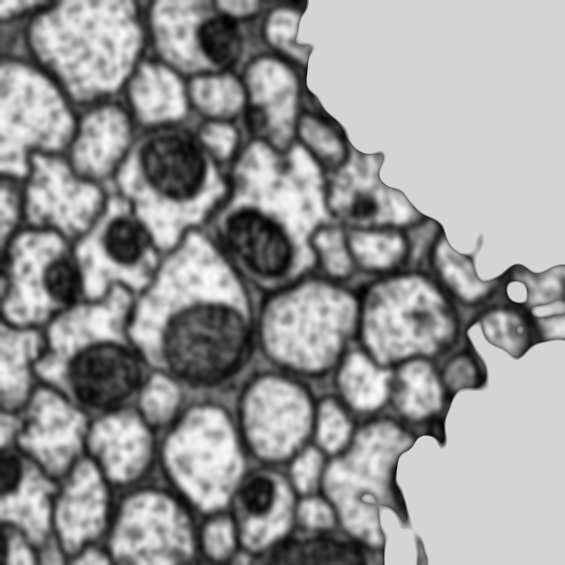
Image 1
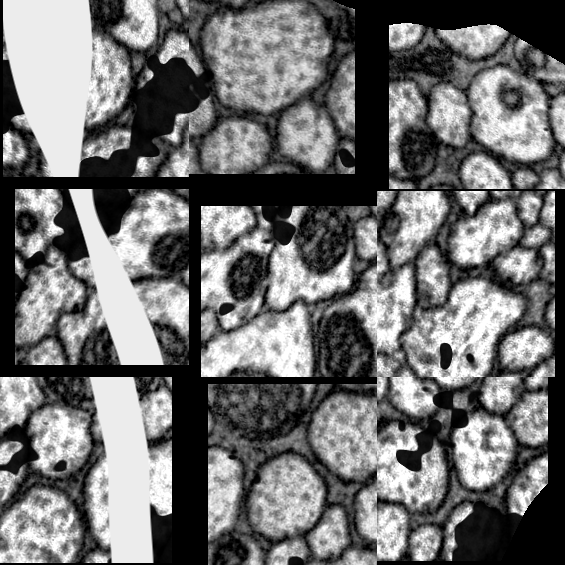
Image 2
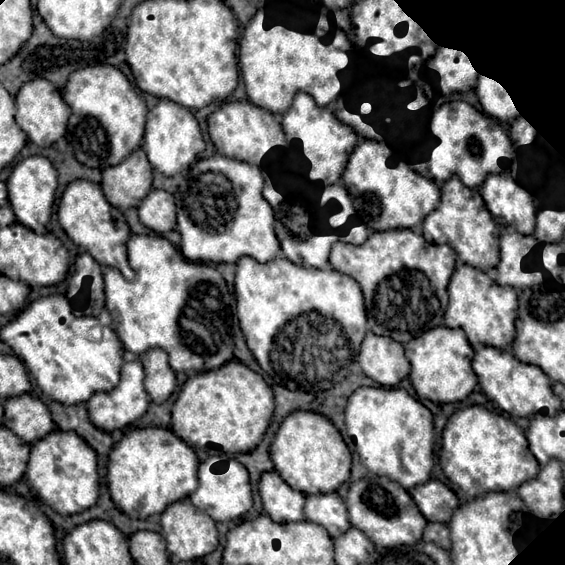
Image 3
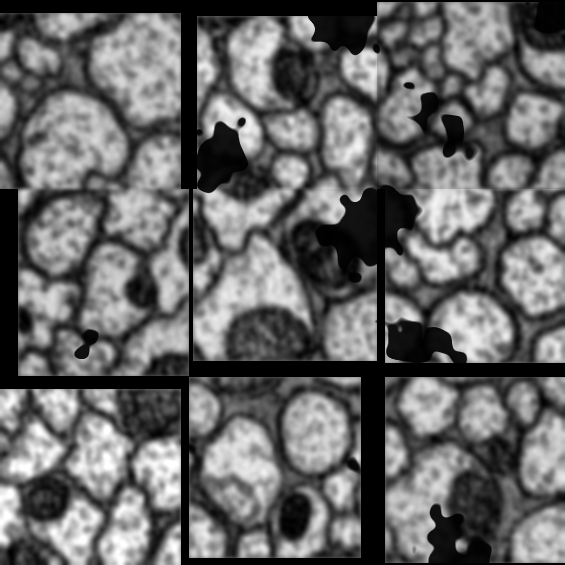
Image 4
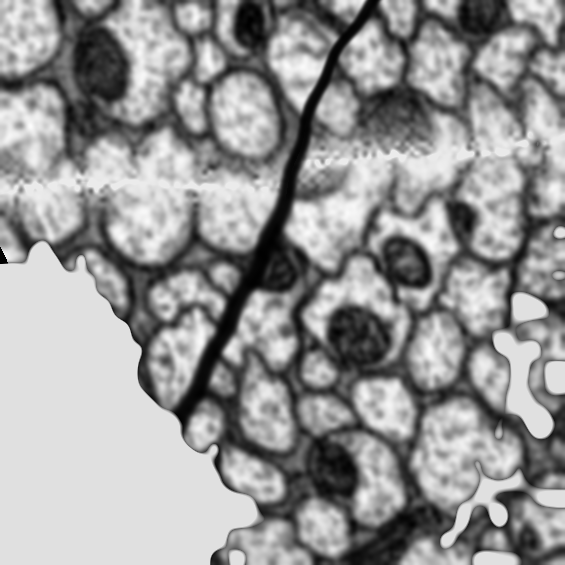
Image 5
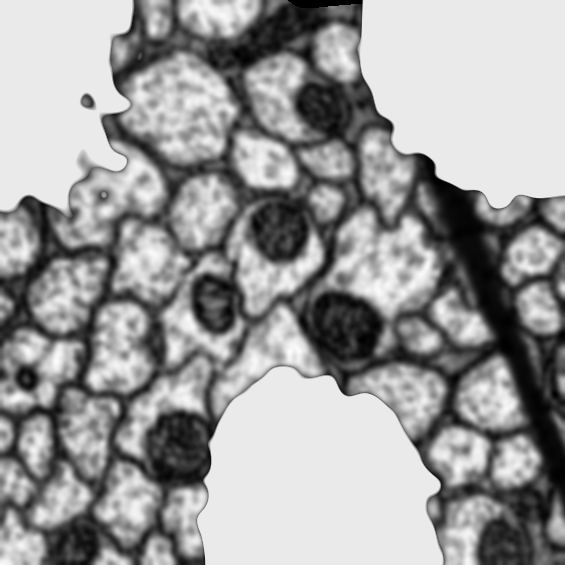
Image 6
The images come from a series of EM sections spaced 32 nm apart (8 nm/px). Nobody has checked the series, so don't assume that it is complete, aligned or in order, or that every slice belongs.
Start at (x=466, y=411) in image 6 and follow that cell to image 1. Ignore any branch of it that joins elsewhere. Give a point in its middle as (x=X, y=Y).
(x=405, y=316)

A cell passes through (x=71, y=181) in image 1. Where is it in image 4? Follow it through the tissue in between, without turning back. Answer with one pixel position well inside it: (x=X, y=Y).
(x=137, y=214)

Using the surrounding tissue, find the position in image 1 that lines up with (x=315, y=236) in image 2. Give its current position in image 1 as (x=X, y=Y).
(x=166, y=169)

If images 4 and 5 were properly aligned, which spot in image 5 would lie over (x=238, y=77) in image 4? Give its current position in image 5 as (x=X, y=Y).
(x=389, y=461)

